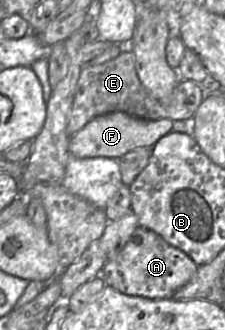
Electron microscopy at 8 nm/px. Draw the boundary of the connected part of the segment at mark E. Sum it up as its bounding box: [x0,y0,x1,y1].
[67,46,206,137]

